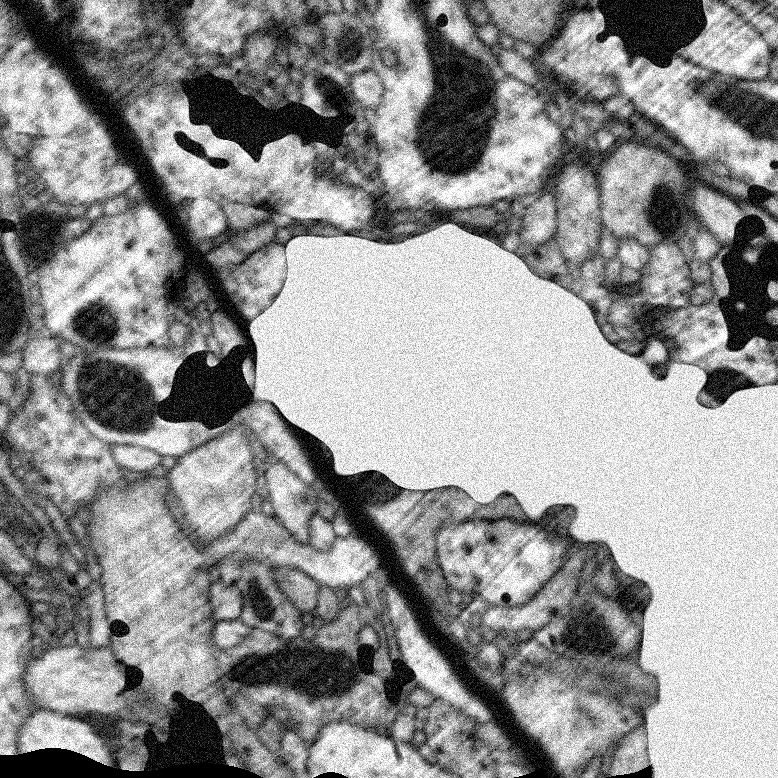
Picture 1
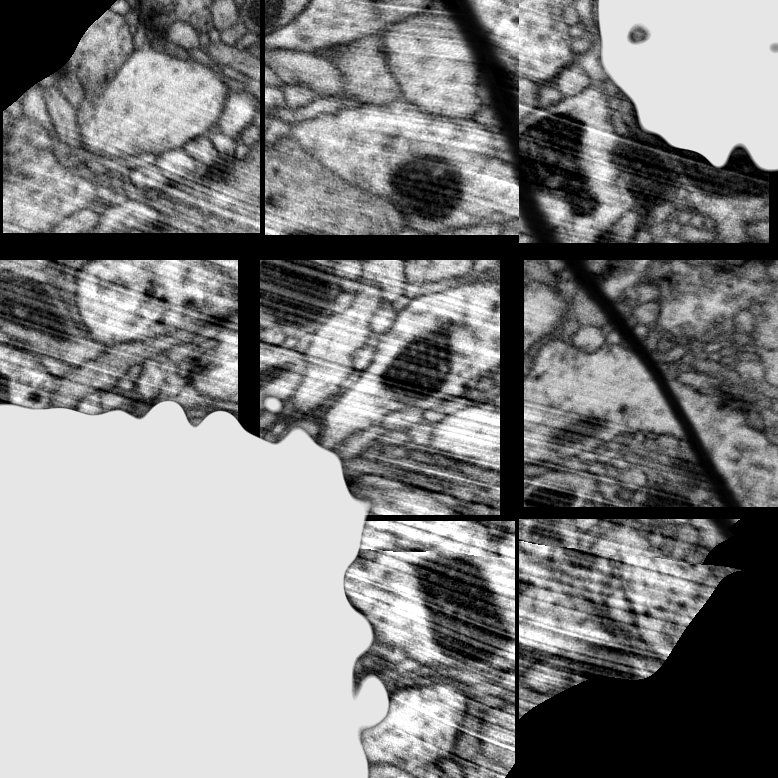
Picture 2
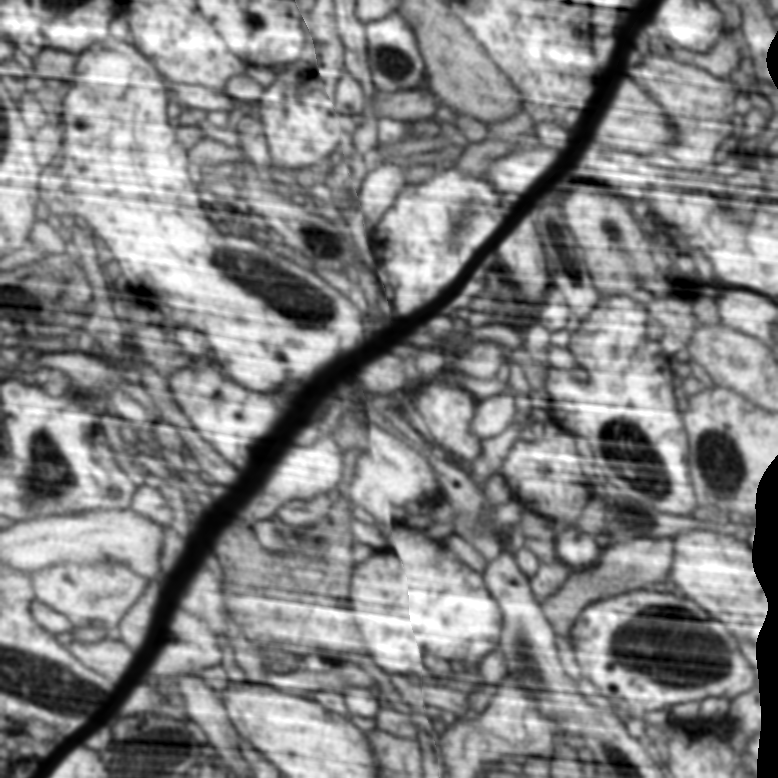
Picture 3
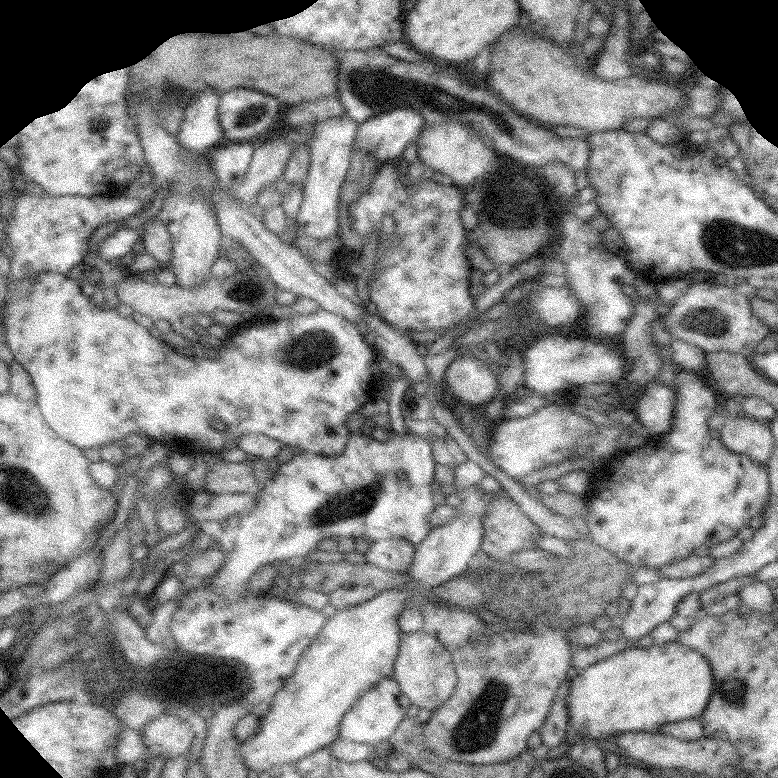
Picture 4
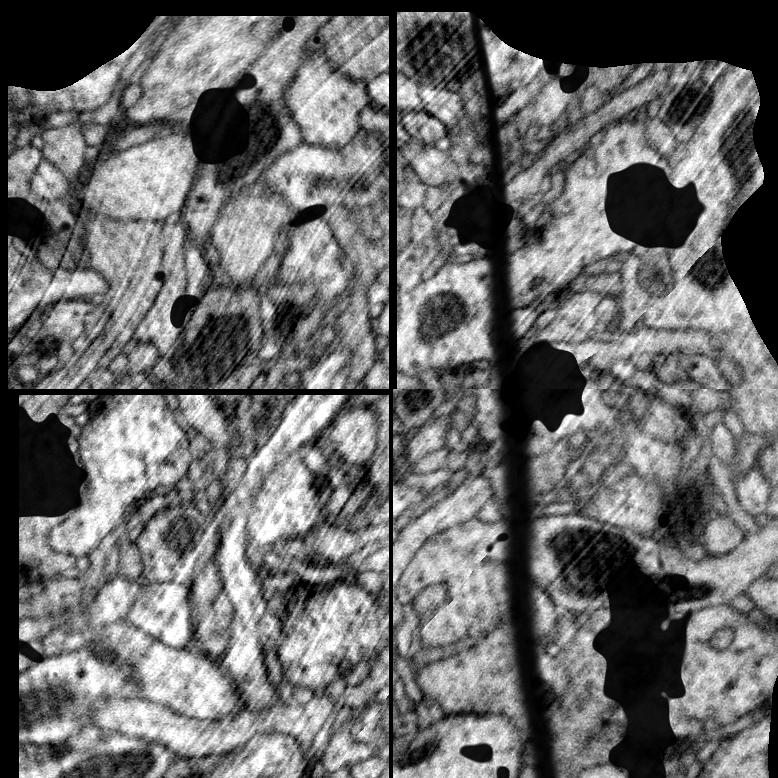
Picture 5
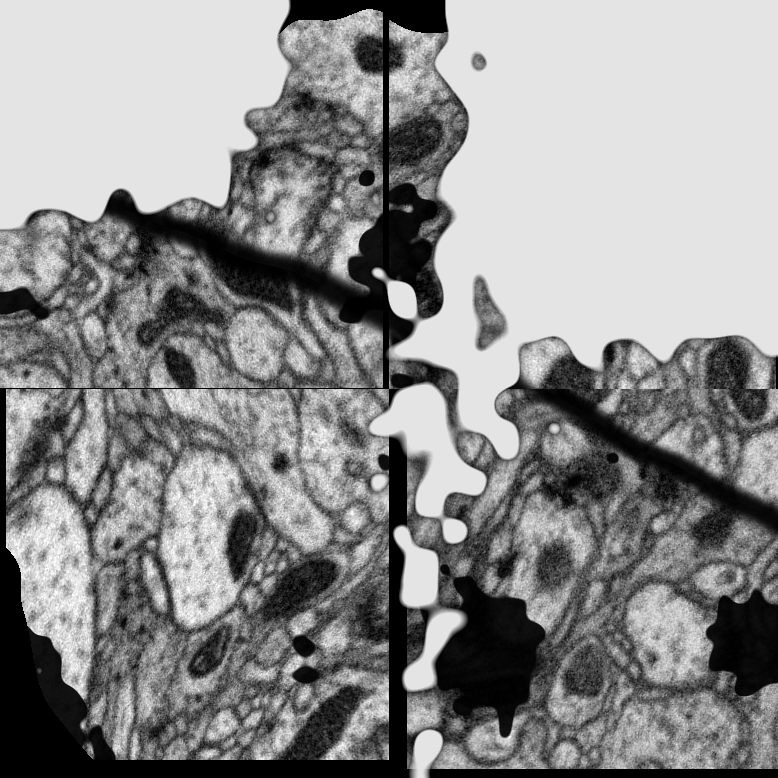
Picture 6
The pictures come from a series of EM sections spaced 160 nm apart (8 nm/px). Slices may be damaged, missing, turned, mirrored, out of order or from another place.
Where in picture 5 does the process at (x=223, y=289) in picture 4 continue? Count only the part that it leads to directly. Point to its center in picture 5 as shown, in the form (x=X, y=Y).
(x=521, y=190)

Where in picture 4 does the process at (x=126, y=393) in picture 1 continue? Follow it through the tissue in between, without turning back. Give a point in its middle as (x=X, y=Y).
(x=375, y=716)

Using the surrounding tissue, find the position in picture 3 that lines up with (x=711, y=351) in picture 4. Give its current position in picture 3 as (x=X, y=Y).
(x=534, y=500)

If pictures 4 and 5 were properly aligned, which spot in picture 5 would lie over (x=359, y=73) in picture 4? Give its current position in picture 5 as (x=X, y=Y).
(x=258, y=110)

